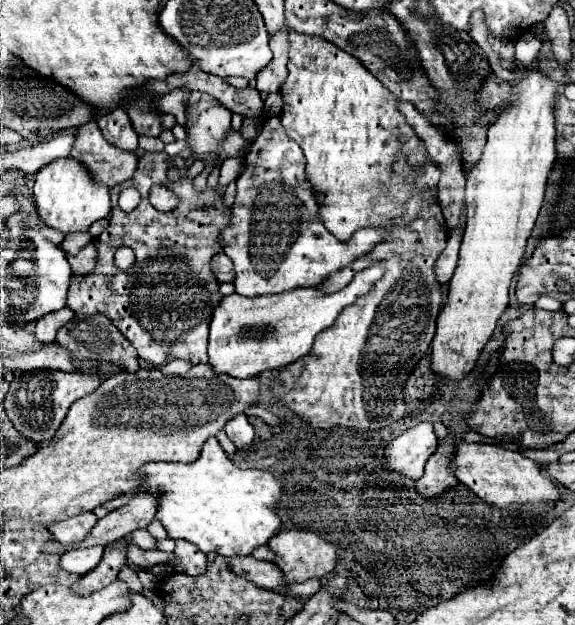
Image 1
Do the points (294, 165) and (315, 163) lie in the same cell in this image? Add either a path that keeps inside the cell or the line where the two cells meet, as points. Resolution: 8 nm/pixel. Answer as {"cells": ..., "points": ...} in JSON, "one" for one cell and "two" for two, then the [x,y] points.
{"cells":"two","points":[[280,117],[285,135],[290,140],[296,142],[303,150],[306,180],[311,184],[313,197],[315,197],[316,202],[319,204],[320,218]]}

